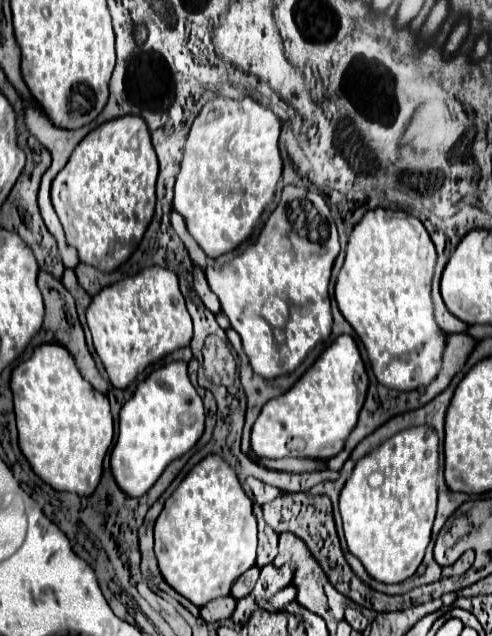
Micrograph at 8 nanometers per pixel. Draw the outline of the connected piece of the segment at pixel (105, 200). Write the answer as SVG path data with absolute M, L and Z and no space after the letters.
M123 116L109 120L89 132L69 156L67 166L57 174L51 186L51 202L65 230L67 244L79 254L79 262L101 272L117 270L139 246L155 212L155 182L159 174L157 154L151 146L147 124L141 116Z

